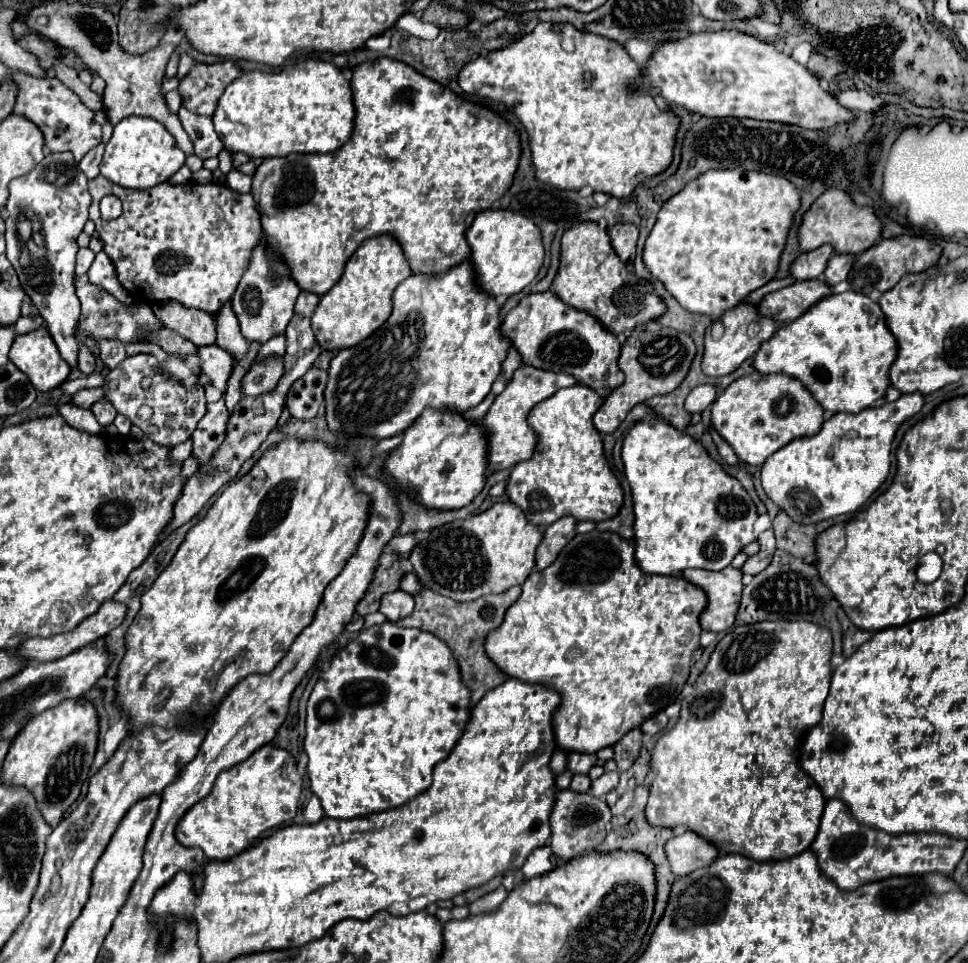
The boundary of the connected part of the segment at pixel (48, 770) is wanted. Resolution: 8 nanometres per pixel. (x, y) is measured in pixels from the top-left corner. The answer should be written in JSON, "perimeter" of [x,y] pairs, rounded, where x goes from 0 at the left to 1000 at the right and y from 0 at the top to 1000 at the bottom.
{"perimeter":[[[83,726],[64,728],[56,736],[50,736],[14,765],[10,780],[2,794],[4,813],[27,815],[33,819],[45,850],[52,859],[58,859],[66,842],[83,828],[83,819],[91,809],[93,794],[97,790],[101,774],[101,740],[93,728],[89,732]]]}

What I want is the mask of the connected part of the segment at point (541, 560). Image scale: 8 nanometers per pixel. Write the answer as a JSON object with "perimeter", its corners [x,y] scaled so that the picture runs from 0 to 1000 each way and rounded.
{"perimeter":[[[581,537],[562,551],[562,560],[554,572],[554,591],[556,593],[570,587],[572,580],[579,576],[579,572],[593,560],[595,543],[597,541],[593,537]]]}

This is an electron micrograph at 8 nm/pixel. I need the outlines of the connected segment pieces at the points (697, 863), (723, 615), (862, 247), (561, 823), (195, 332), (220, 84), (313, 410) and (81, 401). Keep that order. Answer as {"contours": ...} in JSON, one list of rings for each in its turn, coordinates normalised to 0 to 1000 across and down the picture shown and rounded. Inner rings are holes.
{"contours":[[[[715,863],[694,869],[688,877],[688,888],[698,909],[711,909],[719,902],[736,898],[742,892],[742,886],[744,884],[738,875]]],[[[756,587],[740,595],[729,591],[709,591],[707,601],[725,610],[731,618],[731,630],[723,639],[725,653],[740,657],[754,653],[767,622],[767,593]]],[[[855,196],[839,211],[835,221],[831,223],[824,246],[829,261],[839,261],[851,252],[857,252],[864,259],[864,263],[888,265],[909,248],[909,242],[911,242],[911,229],[905,225],[901,215],[884,213],[880,205],[870,196]],[[876,250],[882,250],[882,254]]],[[[589,819],[574,823],[572,842],[568,846],[570,857],[570,869],[568,869],[568,882],[572,888],[583,892],[593,892],[601,886],[612,884],[616,877],[620,877],[626,871],[626,857],[630,855],[632,844],[626,832],[610,826],[610,823],[593,823]]],[[[184,313],[159,315],[157,321],[169,340],[186,346],[188,350],[196,352],[205,360],[223,356],[223,350],[221,350],[223,340],[221,340],[221,329],[217,325],[207,325],[205,321],[194,321],[194,319],[186,317]]],[[[225,63],[219,67],[200,65],[194,78],[186,82],[184,90],[190,111],[205,119],[221,119],[233,88],[248,78],[250,72],[240,63]]],[[[322,381],[310,396],[304,396],[298,408],[298,425],[306,435],[322,435],[335,421],[335,402],[339,396],[339,385]]],[[[101,402],[101,404],[85,404],[85,406],[81,406],[81,408],[76,410],[74,418],[81,421],[81,423],[91,425],[95,418],[99,418],[99,416],[105,414],[105,412],[107,412],[107,404],[105,404],[105,402]]]]}

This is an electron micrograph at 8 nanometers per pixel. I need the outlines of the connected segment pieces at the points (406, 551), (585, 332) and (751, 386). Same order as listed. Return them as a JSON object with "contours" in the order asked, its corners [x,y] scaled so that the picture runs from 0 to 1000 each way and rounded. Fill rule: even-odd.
{"contours":[[[[421,553],[421,556],[409,556],[409,560],[403,562],[401,566],[403,566],[409,574],[413,574],[415,578],[419,578],[419,576],[424,576],[424,572],[426,572],[428,566],[430,566],[430,556],[428,556],[428,553]]],[[[570,302],[543,306],[535,319],[523,327],[519,346],[535,362],[541,377],[556,383],[587,387],[614,406],[632,406],[645,396],[645,387],[638,381],[640,356],[636,348],[628,346],[610,325],[587,319]]],[[[777,389],[760,394],[736,421],[736,441],[754,460],[762,477],[773,483],[787,483],[798,470],[822,454],[837,454],[847,448],[851,425],[839,408],[814,389]]]]}

